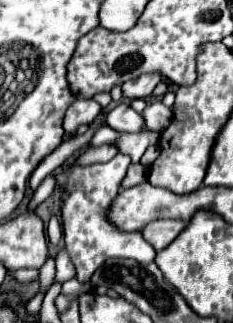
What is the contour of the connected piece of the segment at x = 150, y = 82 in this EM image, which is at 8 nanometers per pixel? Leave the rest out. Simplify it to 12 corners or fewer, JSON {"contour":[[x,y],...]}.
{"contour":[[145,73],[121,85],[123,101],[149,97],[161,81],[157,73]]}

